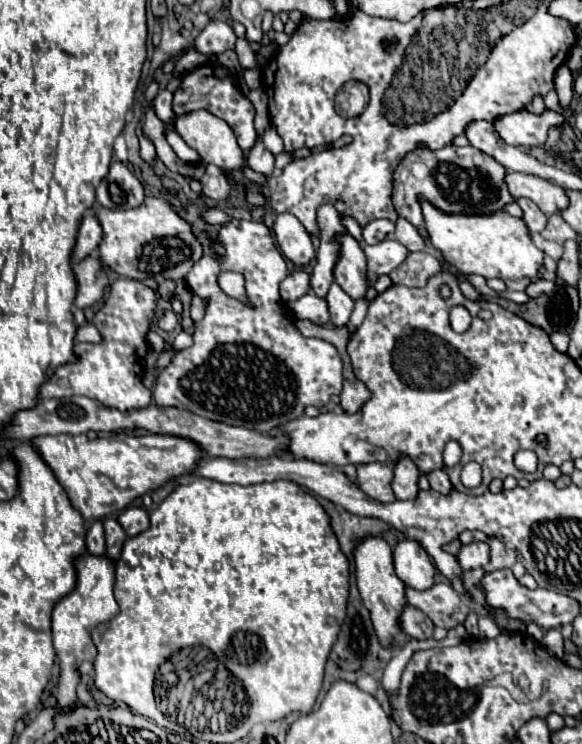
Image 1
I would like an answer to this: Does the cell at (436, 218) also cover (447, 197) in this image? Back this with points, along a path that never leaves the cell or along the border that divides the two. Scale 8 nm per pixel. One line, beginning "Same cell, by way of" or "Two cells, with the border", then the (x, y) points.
Two cells, with the border (425, 198), (428, 201), (433, 202), (434, 205), (437, 205), (438, 209), (446, 210), (448, 213), (461, 213)

